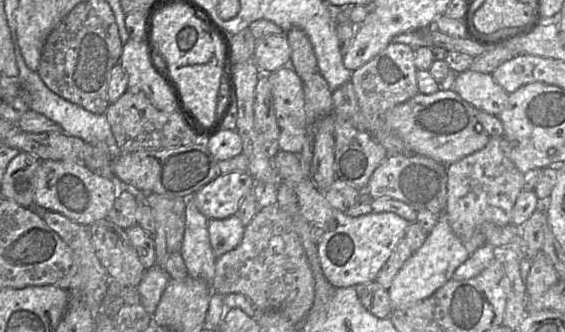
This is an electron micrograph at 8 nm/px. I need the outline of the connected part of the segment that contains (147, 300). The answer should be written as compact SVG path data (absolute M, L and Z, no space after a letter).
M157 264L146 269L137 289L140 295L140 304L151 316L154 315L169 280L167 272Z

